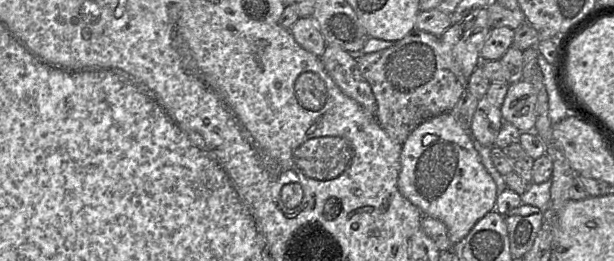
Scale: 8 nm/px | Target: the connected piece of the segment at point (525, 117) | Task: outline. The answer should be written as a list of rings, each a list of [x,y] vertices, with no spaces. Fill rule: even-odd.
[[[524,79],[509,84],[500,107],[504,122],[514,125],[521,132],[532,132],[536,122],[536,89]]]

